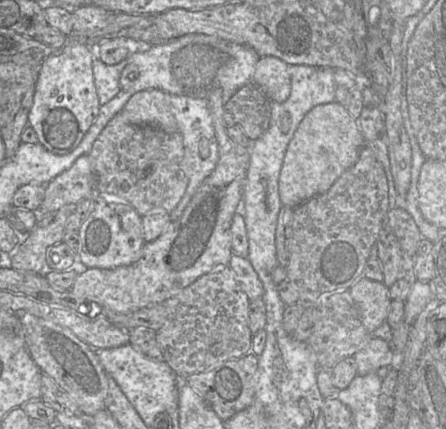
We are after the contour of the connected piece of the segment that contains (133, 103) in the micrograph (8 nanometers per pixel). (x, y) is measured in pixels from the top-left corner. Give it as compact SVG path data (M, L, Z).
M161 89L137 92L128 100L121 113L130 124L176 132L178 126L168 104L168 95Z

